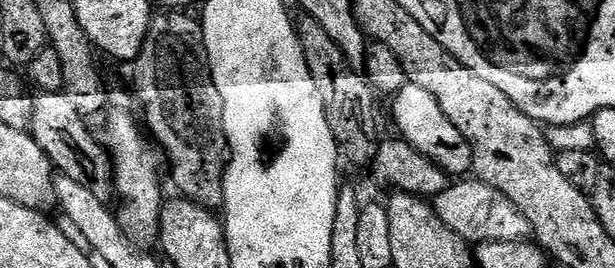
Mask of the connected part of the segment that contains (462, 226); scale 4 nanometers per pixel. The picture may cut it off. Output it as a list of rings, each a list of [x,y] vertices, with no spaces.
[[[480,178],[461,179],[434,197],[438,218],[442,218],[442,222],[446,222],[450,230],[454,230],[454,234],[458,234],[472,246],[490,242],[519,244],[527,241],[533,235],[532,221],[515,203],[519,204],[507,191]]]

